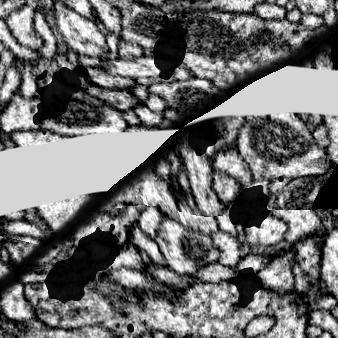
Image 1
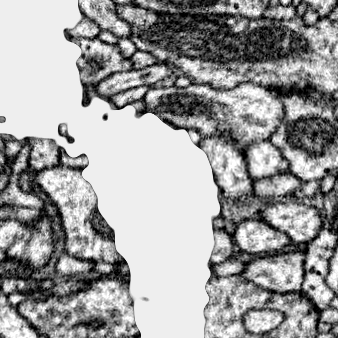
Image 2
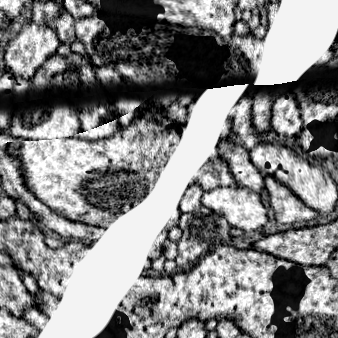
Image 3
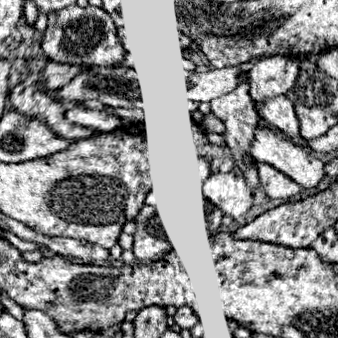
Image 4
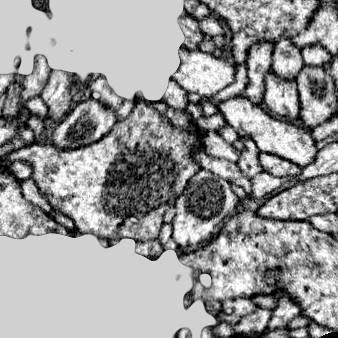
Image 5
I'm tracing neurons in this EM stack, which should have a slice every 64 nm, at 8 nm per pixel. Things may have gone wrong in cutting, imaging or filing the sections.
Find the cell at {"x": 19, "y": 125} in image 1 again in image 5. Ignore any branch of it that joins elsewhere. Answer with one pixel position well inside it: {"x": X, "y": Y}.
{"x": 57, "y": 89}

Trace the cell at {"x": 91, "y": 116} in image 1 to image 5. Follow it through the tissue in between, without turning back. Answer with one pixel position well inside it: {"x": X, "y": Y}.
{"x": 84, "y": 124}

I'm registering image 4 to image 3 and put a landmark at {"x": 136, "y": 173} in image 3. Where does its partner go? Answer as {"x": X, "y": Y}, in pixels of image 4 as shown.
{"x": 109, "y": 181}

